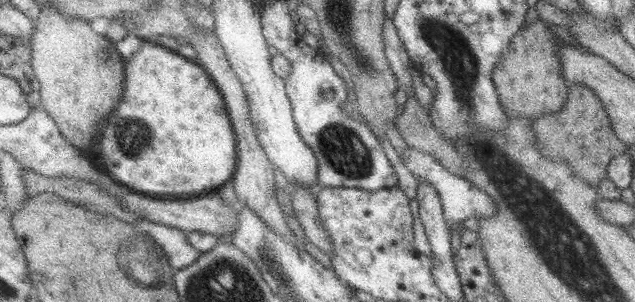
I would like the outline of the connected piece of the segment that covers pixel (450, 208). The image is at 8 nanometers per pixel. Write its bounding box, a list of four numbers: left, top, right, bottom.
[401,146,499,229]

